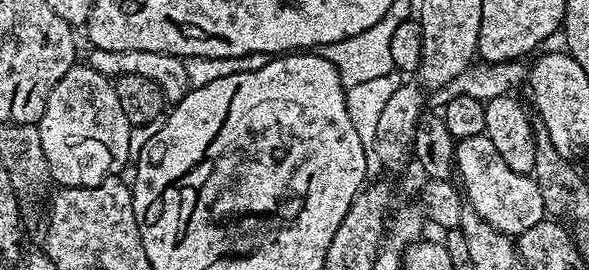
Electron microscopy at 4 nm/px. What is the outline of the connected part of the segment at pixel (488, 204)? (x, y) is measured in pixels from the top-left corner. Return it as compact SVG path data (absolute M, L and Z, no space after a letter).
M487 134L465 137L456 143L455 162L461 174L463 192L470 206L483 220L500 234L518 238L546 219L543 198L535 179L530 175L515 173L501 160L493 140Z

